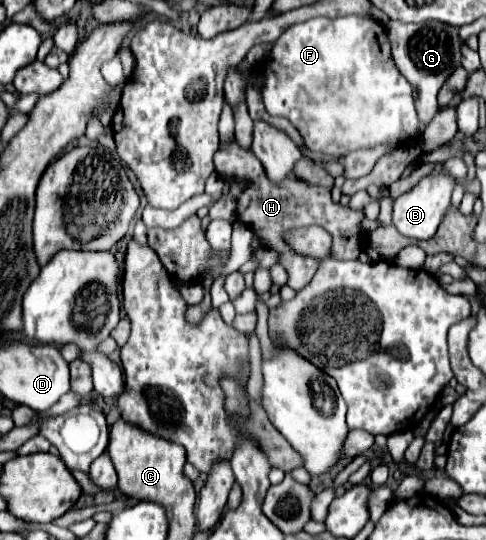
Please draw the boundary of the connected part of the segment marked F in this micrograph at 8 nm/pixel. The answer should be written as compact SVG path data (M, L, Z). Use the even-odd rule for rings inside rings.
M319 16L289 26L273 44L269 58L261 64L259 76L265 110L271 116L287 118L301 132L305 146L311 152L341 158L361 148L375 148L381 144L395 148L417 142L425 132L425 124L419 120L413 102L413 88L393 62L389 36L385 34L385 28L371 18Z

